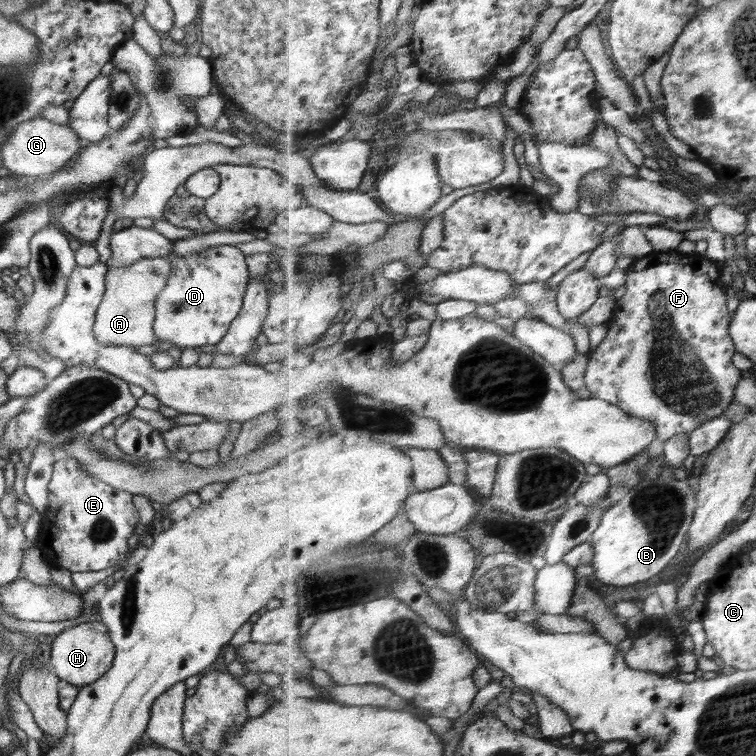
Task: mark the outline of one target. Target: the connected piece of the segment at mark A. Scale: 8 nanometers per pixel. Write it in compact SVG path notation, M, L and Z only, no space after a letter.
M169 257L144 258L130 264L130 266L120 266L120 268L109 268L105 280L105 293L95 314L93 326L94 336L100 344L106 346L148 346L155 344L156 336L153 329L155 321L155 300L159 292L167 284L166 277L171 272L171 262Z

